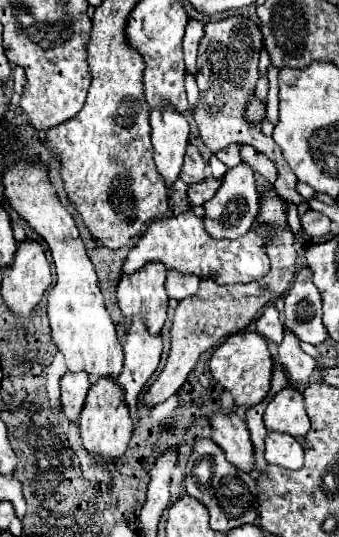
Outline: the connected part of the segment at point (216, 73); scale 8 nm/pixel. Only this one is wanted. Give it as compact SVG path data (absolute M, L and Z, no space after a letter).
M226 16L222 20L208 22L204 28L204 38L198 46L198 70L196 70L196 82L200 88L200 98L194 106L194 120L200 130L202 142L218 152L234 142L244 142L254 146L256 150L264 152L270 160L274 160L278 168L278 180L274 184L274 190L294 202L294 204L306 204L306 200L296 192L296 176L288 168L288 164L282 158L280 148L272 138L266 138L262 134L262 126L248 126L244 120L248 98L254 96L256 84L258 84L258 58L262 50L262 34L256 22L252 22L246 16Z

